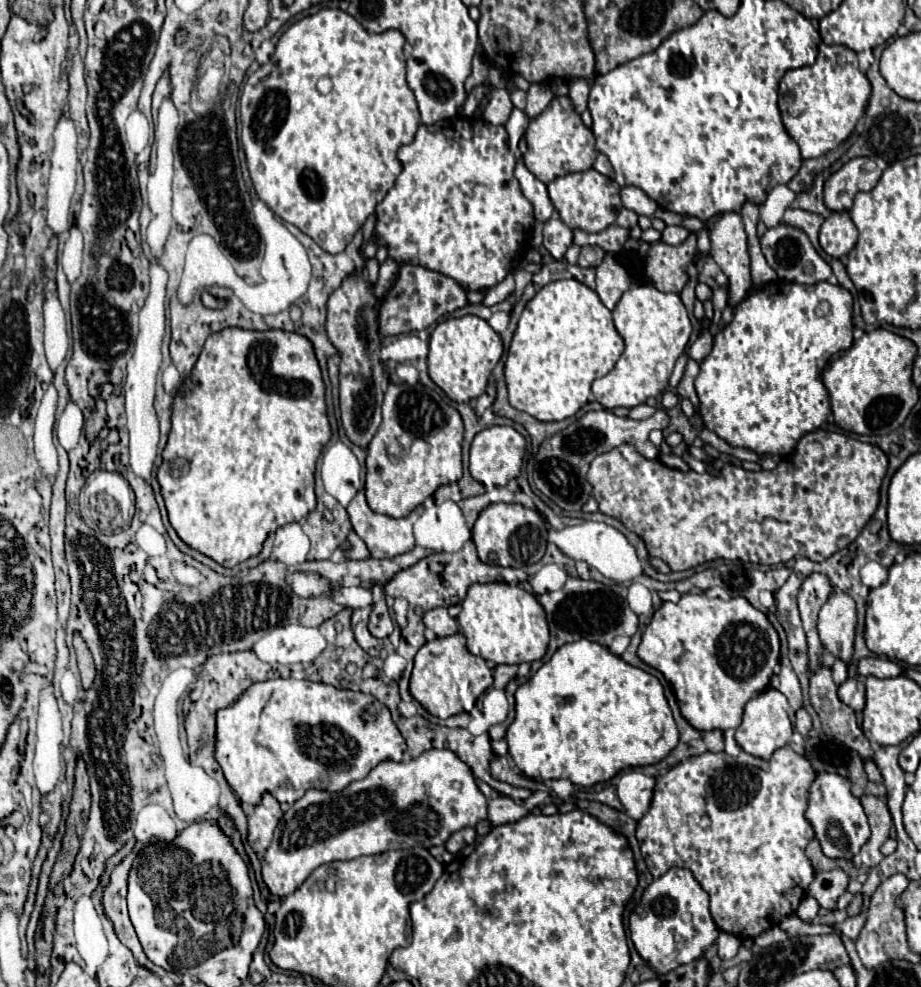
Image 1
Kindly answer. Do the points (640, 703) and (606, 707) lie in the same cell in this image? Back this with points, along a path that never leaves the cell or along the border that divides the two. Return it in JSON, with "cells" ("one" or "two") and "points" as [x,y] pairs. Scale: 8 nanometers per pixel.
{"cells":"one","points":[[620,712]]}

